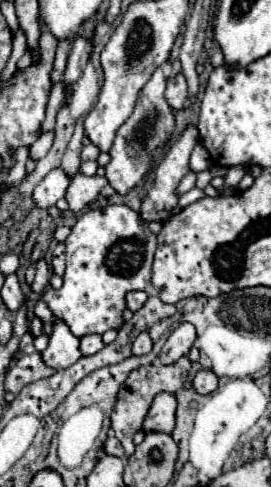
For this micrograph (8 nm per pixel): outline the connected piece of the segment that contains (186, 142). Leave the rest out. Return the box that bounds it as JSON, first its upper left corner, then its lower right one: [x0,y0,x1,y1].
[140,125,200,223]

